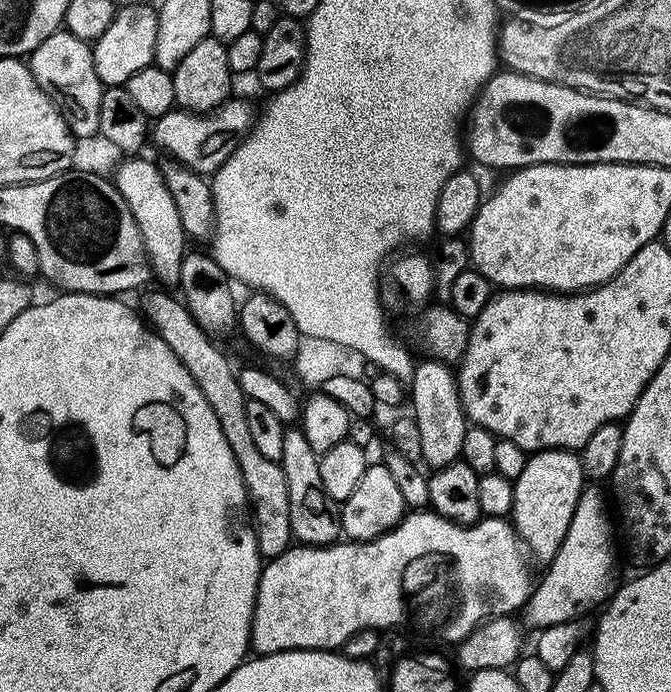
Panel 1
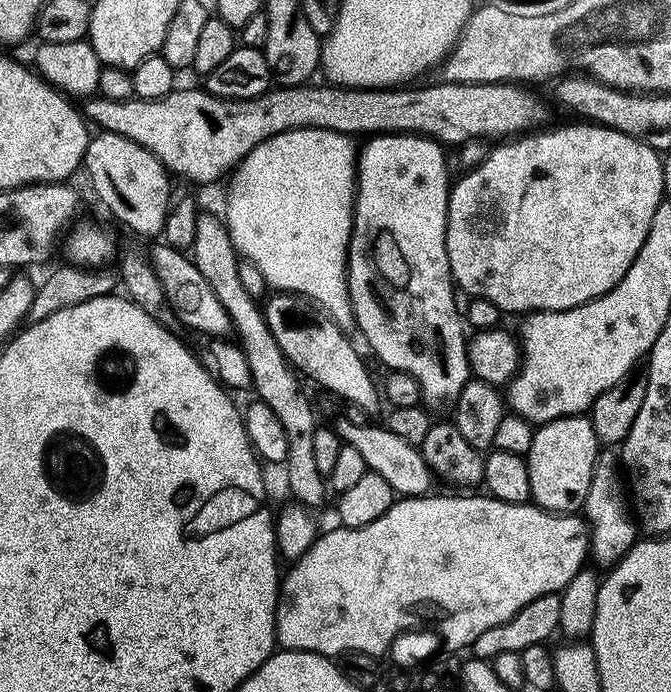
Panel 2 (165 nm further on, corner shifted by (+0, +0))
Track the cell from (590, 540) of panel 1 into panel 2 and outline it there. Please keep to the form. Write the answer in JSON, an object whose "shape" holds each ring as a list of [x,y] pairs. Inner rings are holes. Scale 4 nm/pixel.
{"shape":[[[612,448],[601,449],[596,456],[594,472],[591,474],[590,487],[582,509],[589,523],[589,553],[591,559],[597,561],[594,561],[597,565],[610,566],[616,563],[638,539],[638,528],[627,508],[625,494],[626,486],[617,451]]]}

